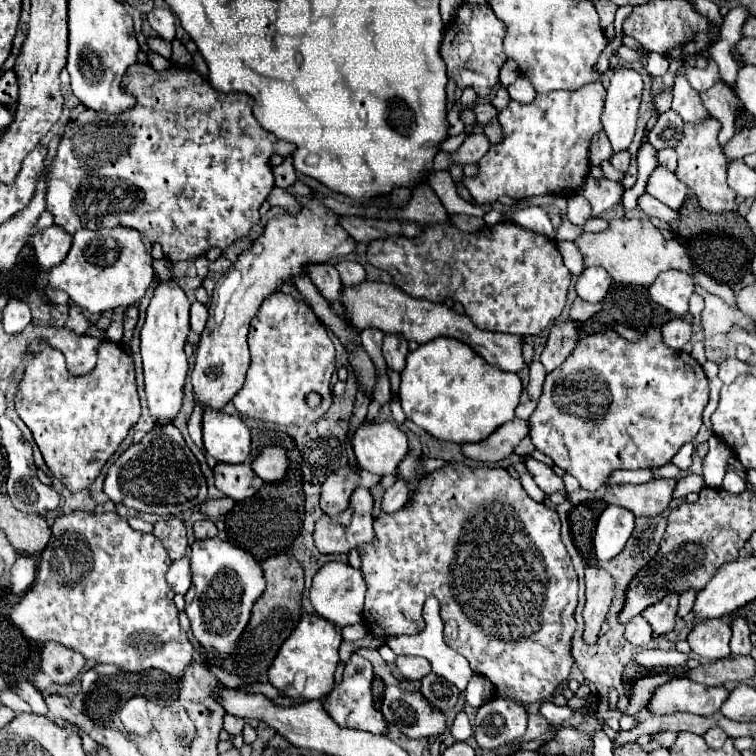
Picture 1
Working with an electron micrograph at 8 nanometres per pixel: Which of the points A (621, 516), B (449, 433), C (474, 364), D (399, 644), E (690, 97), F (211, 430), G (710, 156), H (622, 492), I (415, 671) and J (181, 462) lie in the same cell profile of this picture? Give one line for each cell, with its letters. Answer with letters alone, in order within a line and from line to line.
A
B C
D
E
F
G
H
I
J

